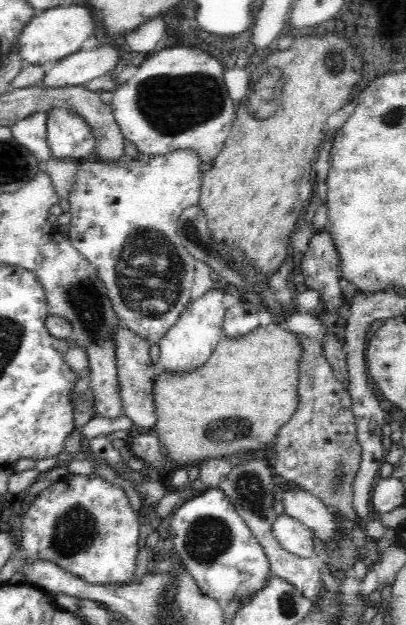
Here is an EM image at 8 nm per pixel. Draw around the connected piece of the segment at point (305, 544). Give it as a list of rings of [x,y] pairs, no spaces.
[[[283,513],[272,524],[273,537],[289,552],[309,558],[314,552],[312,530]]]

